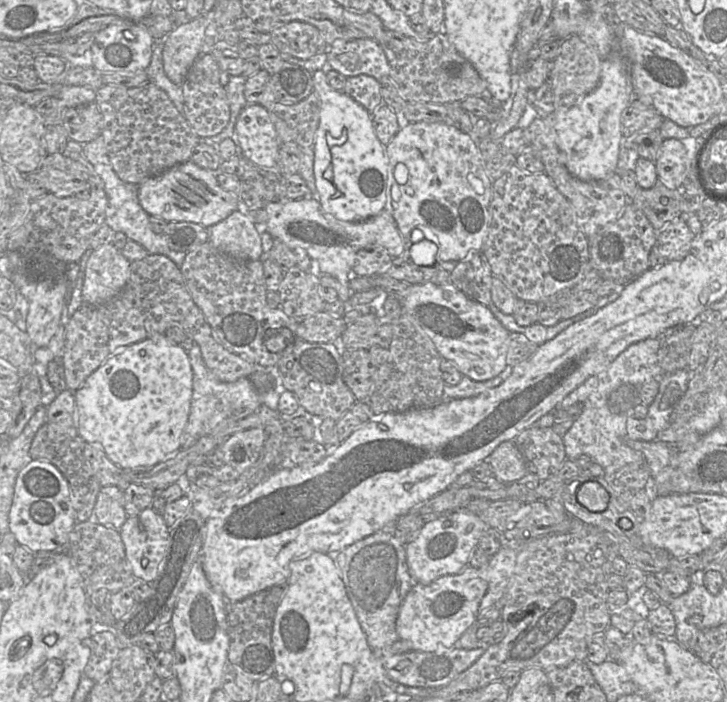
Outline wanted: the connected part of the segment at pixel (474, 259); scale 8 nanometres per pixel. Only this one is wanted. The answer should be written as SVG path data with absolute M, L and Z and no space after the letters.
M482 252L472 253L456 263L450 272L450 283L477 302L489 306L492 303L492 271Z

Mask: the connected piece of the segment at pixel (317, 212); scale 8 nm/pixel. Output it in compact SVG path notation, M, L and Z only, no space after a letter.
M311 196L300 199L279 198L264 209L268 220L265 224L255 224L259 234L267 230L275 240L283 242L290 249L304 249L314 261L318 274L332 276L338 281L338 300L342 302L348 301L352 295L349 282L360 249L368 245L379 245L393 258L401 256L404 251L404 240L393 215L388 211L383 210L377 216L360 222L341 221L324 212L318 198Z

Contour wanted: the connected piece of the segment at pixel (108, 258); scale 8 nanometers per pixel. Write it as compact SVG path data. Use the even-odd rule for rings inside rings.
M112 243L92 250L83 278L84 304L101 305L113 299L129 279L130 263Z

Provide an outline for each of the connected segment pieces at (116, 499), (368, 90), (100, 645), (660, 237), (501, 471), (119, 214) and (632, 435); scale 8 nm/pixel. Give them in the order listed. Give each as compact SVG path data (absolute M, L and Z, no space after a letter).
M102 486L89 520L119 531L127 517L123 489Z
M372 76L348 77L343 92L361 104L371 114L383 104L380 82Z
M113 631L94 633L90 638L90 656L83 674L95 683L105 680L120 649Z
M680 217L657 232L657 245L667 261L679 261L688 254L694 237L684 217Z
M515 441L500 443L488 458L493 475L504 484L515 482L528 472L524 458Z
M102 135L85 143L82 151L103 181L103 188L108 199L105 223L115 232L123 232L129 239L142 245L149 252L149 254L165 255L178 267L180 267L184 261L186 253L176 252L170 249L164 237L161 234L157 234L153 231L149 220L150 215L139 203L138 185L125 182L119 178L110 162Z
M687 369L663 374L657 395L648 406L646 417L642 419L627 417L626 437L633 440L656 440L658 433L670 422L676 404L687 389L689 378L690 372Z

